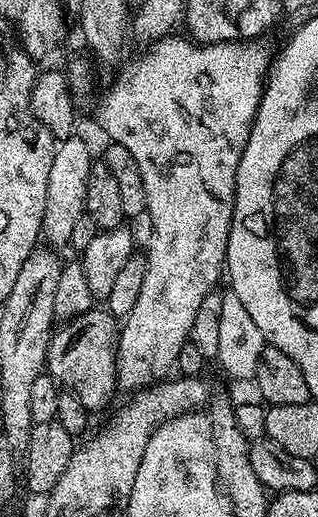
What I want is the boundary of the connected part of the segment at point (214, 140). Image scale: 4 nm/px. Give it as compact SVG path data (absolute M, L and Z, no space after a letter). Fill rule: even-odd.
M169 37L155 40L143 48L137 59L132 59L116 75L116 80L108 87L108 92L100 99L100 108L96 111L96 119L100 127L109 136L111 142L126 145L130 149L130 157L134 157L138 165L138 173L142 173L142 185L146 189L146 219L152 222L152 236L148 239L146 250L146 278L142 280L142 290L138 296L138 305L123 320L119 328L120 341L116 349L116 382L123 385L129 383L132 389L143 389L157 381L163 380L176 367L176 358L182 345L189 340L191 325L197 316L201 302L206 295L217 290L216 282L222 279L226 271L228 258L228 238L234 213L234 197L236 196L236 174L238 161L242 161L242 153L246 149L246 141L250 141L250 129L254 125L254 117L258 113L258 105L262 101L264 84L268 77L268 69L272 66L273 56L260 41L237 41L235 43L209 43L197 45L187 38Z

